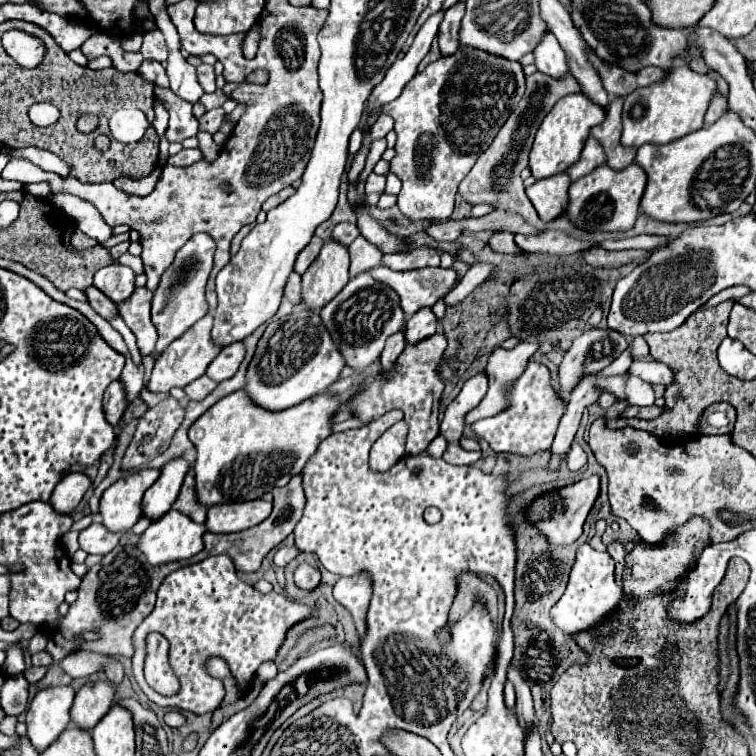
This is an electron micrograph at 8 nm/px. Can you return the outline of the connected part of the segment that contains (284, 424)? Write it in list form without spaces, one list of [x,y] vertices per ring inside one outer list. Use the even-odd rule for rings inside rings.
[[[244,390],[228,394],[204,412],[190,426],[190,440],[198,450],[194,462],[198,504],[210,508],[216,504],[232,504],[262,498],[272,486],[284,486],[294,474],[300,474],[308,456],[316,452],[320,440],[330,432],[330,418],[340,408],[342,398],[334,394],[312,396],[296,408],[284,412],[268,412],[256,408]]]

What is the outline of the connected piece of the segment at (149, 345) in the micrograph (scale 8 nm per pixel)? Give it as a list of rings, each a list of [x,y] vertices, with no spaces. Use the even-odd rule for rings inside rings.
[[[136,288],[128,300],[118,304],[118,312],[126,322],[126,326],[134,332],[142,356],[152,354],[158,340],[156,326],[152,324],[152,318],[150,318],[152,296],[154,294],[148,288]]]

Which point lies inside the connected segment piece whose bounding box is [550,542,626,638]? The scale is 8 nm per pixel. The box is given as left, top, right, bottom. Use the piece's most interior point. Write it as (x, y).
(591, 589)

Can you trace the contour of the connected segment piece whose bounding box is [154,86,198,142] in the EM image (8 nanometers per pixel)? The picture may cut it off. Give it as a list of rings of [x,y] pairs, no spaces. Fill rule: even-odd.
[[[154,88],[156,98],[164,96],[164,104],[168,104],[168,112],[170,112],[170,124],[166,130],[166,140],[168,142],[182,142],[184,138],[196,136],[198,134],[198,120],[192,114],[192,104],[188,104],[186,100],[180,100],[172,90],[168,88]]]

